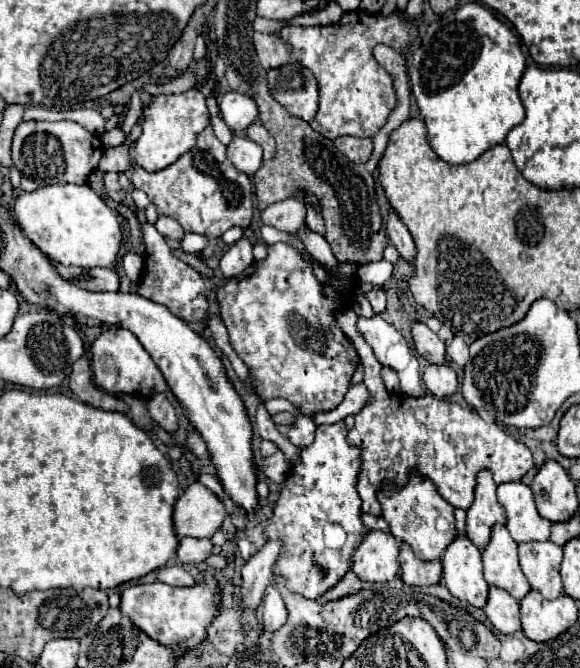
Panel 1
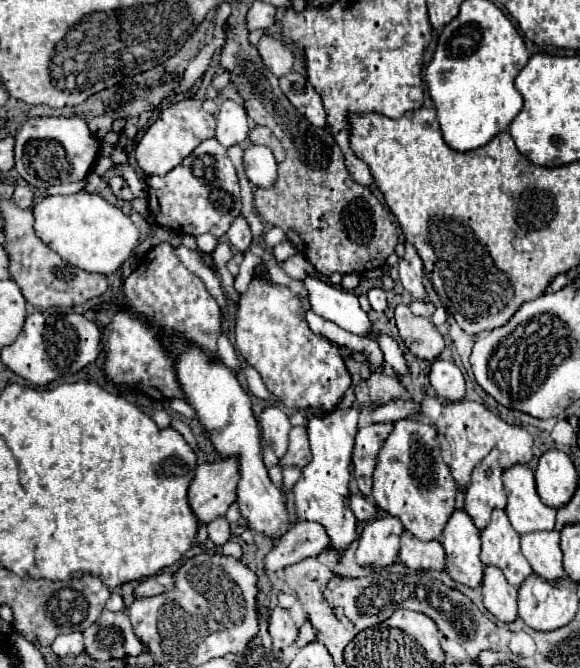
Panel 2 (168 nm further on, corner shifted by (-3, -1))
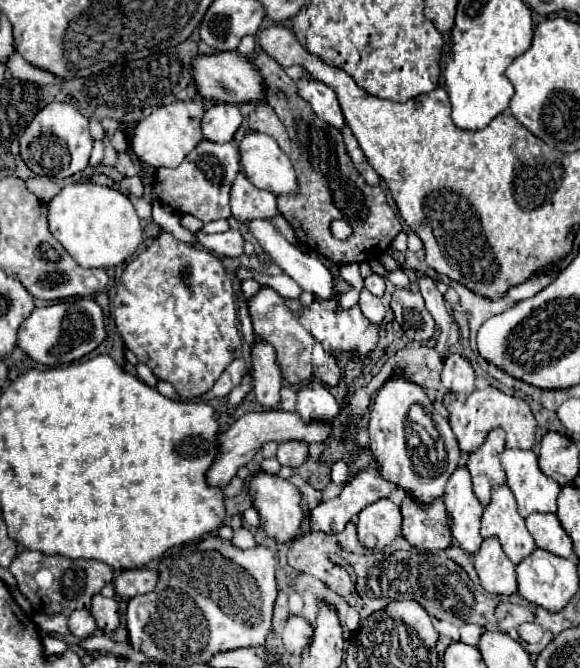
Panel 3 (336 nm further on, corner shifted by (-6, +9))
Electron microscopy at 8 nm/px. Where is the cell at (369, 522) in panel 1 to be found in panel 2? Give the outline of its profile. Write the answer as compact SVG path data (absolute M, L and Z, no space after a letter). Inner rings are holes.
M350 495L348 497L348 501L350 501L350 509L352 509L352 513L356 515L356 519L360 519L360 521L368 521L368 519L372 519L374 517L374 503L370 501L370 499L364 499L362 495Z

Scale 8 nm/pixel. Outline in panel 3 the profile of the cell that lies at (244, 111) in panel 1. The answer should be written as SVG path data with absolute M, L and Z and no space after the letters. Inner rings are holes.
M217 103L205 111L205 117L201 121L203 137L215 143L233 141L233 135L241 127L241 123L243 123L243 115L237 105Z

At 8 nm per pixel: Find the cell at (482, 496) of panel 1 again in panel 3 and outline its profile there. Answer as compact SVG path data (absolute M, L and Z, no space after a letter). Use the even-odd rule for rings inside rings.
M495 429L493 433L489 433L489 437L481 445L481 449L477 449L475 453L469 455L467 469L473 479L473 491L483 507L489 505L491 489L495 485L505 483L505 471L499 461L503 449L505 449L505 431Z

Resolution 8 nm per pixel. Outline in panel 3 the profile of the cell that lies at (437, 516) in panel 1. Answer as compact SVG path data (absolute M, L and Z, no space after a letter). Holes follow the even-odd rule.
M403 377L385 383L377 391L367 429L371 437L369 447L383 479L395 483L421 505L431 505L445 495L445 485L457 469L461 451L449 421L433 409L419 385Z

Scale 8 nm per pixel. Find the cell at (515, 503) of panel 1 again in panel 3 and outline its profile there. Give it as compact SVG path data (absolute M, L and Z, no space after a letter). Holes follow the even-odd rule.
M505 449L501 463L507 473L507 487L517 499L521 517L531 513L557 513L557 497L561 487L557 481L541 473L533 451Z

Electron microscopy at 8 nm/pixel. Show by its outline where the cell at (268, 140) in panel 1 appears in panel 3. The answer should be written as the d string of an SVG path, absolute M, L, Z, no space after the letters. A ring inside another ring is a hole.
M259 103L257 109L249 115L247 123L249 123L249 127L251 127L253 131L271 135L271 137L277 141L277 145L279 145L287 155L291 153L289 135L287 135L287 131L285 131L283 123L279 121L279 117L275 115L275 111L273 111L267 103Z

